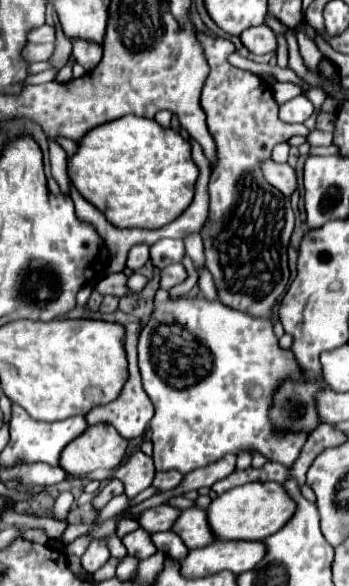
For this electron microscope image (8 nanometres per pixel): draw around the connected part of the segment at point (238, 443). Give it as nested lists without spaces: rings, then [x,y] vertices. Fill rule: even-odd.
[[[159,288],[153,296],[153,312],[141,330],[137,350],[143,390],[155,406],[153,460],[157,470],[179,470],[187,474],[217,462],[225,452],[235,454],[239,448],[255,448],[269,460],[281,464],[291,464],[301,452],[307,434],[277,434],[267,418],[273,390],[285,378],[303,378],[291,350],[279,348],[271,320],[249,318],[249,314],[231,310],[219,300],[169,298],[169,292]]]

